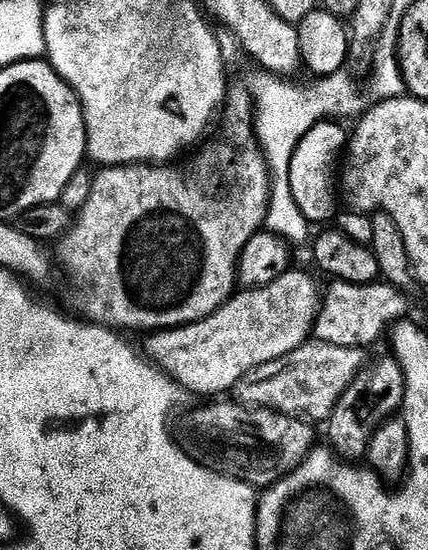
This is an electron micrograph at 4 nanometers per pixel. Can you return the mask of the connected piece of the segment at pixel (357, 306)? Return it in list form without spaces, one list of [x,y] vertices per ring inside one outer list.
[[[346,285],[341,288],[345,290],[339,291],[338,294],[324,295],[311,329],[316,341],[335,346],[362,348],[361,346],[371,345],[384,332],[385,326],[387,330],[393,323],[404,319],[406,317],[404,296],[393,286],[381,285]]]

